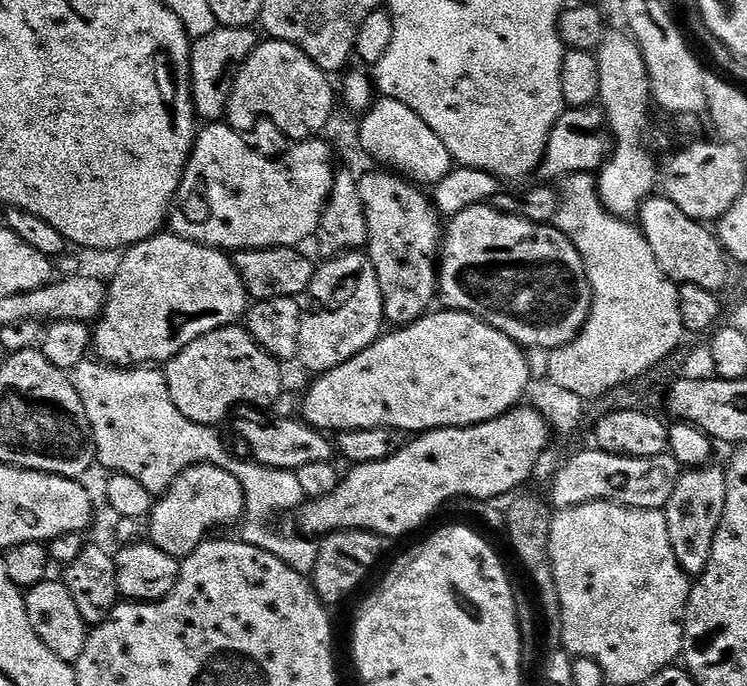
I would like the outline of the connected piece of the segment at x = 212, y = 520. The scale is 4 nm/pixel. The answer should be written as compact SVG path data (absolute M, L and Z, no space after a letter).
M185 474L168 487L153 503L152 515L147 521L147 539L155 548L177 558L192 553L209 535L211 528L228 524L242 512L242 497L239 484L227 474L212 474L204 484L196 484L192 474Z

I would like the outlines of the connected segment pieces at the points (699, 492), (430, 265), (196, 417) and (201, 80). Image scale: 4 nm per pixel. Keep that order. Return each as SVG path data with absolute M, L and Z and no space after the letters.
M698 466L677 479L668 507L663 509L668 523L668 540L680 569L689 577L698 578L706 570L714 542L724 523L724 511L729 498L728 477L725 469Z
M391 170L376 171L380 172L359 177L368 227L366 256L374 266L378 286L382 286L385 321L392 326L407 326L425 315L438 296L442 217L429 193L424 193L427 191Z
M240 326L219 328L183 348L174 359L167 361L162 375L170 390L170 398L178 410L190 422L216 426L216 423L231 410L235 404L257 404L260 410L268 410L271 404L280 400L284 388L284 376L280 373L281 361L268 352L263 352L252 339L250 333Z
M218 26L210 34L199 37L192 49L192 106L204 122L220 122L225 119L228 99L240 68L255 51L258 37L251 27L226 28Z

